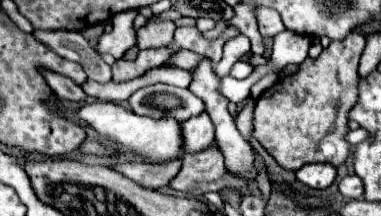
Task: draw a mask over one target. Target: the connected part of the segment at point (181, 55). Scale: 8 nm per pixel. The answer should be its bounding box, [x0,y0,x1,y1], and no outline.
[168,48,202,70]

